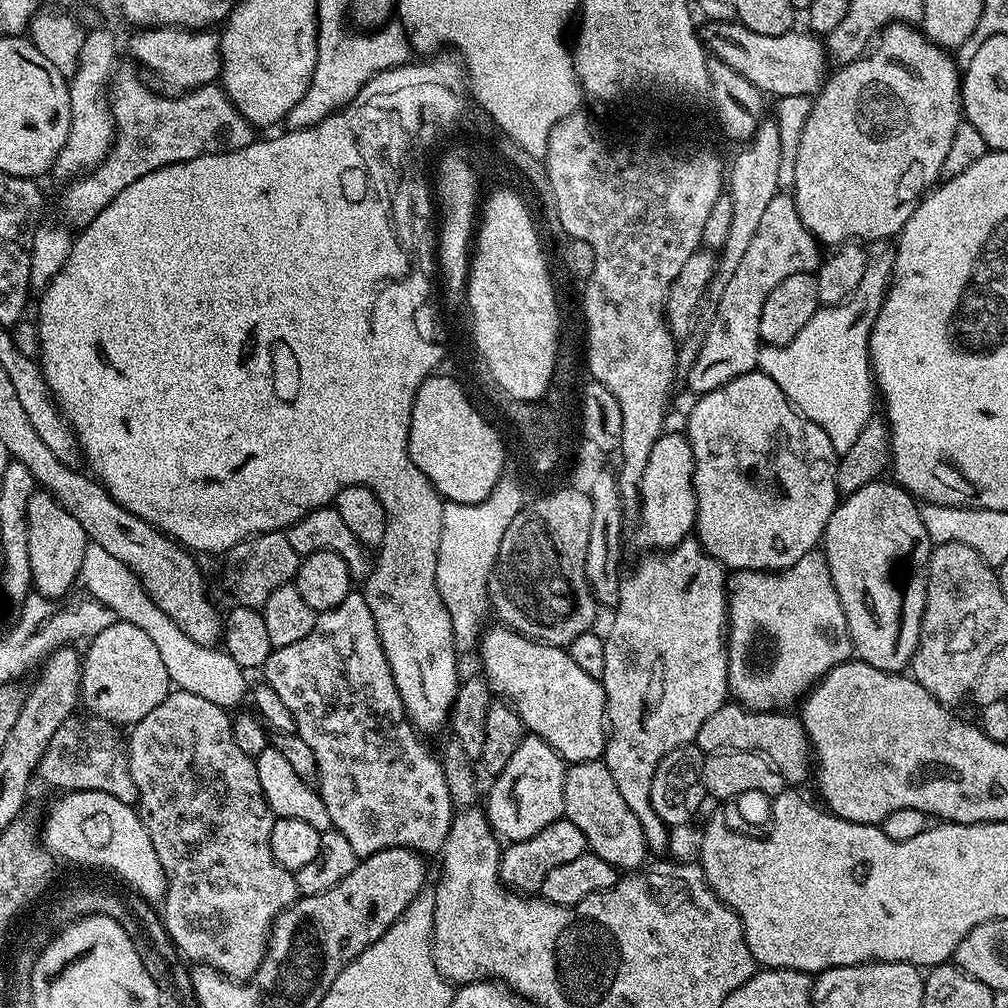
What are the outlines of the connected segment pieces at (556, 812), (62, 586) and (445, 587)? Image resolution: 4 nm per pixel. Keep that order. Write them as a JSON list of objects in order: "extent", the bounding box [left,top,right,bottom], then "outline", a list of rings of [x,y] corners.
[{"extent":[486,735,566,841],"outline":[[[525,735],[522,746],[514,750],[506,770],[495,773],[488,792],[486,815],[497,837],[505,841],[534,838],[538,830],[564,816],[564,773],[566,761],[545,740]]]},{"extent":[28,490,89,601],"outline":[[[37,490],[30,498],[28,507],[28,525],[30,526],[30,574],[35,595],[48,600],[59,601],[72,591],[78,570],[82,570],[82,558],[89,546],[86,530],[47,492]]]},{"extent":[436,478,522,653],"outline":[[[502,478],[491,494],[477,504],[445,503],[442,510],[442,534],[436,555],[436,585],[438,594],[450,614],[457,653],[475,653],[485,623],[484,611],[489,611],[488,579],[496,567],[502,534],[514,522],[522,507],[520,488],[509,478]]]}]

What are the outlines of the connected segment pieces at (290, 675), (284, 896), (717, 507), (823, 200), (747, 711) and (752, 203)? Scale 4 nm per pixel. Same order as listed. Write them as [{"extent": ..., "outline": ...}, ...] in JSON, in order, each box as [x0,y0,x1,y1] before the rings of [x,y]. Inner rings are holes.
[{"extent":[262,590,454,857],"outline":[[[353,590],[337,608],[319,613],[314,630],[306,638],[273,648],[262,675],[294,714],[296,735],[314,750],[320,770],[318,791],[322,802],[326,802],[332,828],[345,835],[356,857],[378,854],[387,848],[411,848],[421,854],[443,849],[454,815],[444,765],[437,753],[435,756],[424,745],[425,737],[408,719],[363,591]]]},{"extent":[126,690,298,982],"outline":[[[179,690],[169,691],[168,696],[146,718],[142,718],[136,724],[131,725],[132,737],[127,737],[126,747],[128,749],[128,765],[130,774],[134,778],[134,786],[138,786],[138,811],[141,822],[146,826],[146,834],[150,834],[150,842],[154,842],[154,850],[158,854],[158,862],[162,862],[162,870],[168,879],[168,889],[162,901],[162,917],[165,930],[169,938],[179,949],[182,957],[192,962],[203,962],[210,968],[223,972],[229,978],[235,978],[241,982],[247,981],[256,975],[264,961],[264,953],[268,951],[268,935],[272,933],[272,923],[276,915],[285,912],[287,908],[298,898],[296,891],[296,878],[291,872],[287,872],[283,866],[274,858],[270,850],[270,830],[274,819],[272,812],[268,809],[266,798],[262,794],[262,786],[258,782],[258,770],[256,761],[251,756],[242,754],[238,745],[234,743],[232,733],[232,716],[225,709],[199,697],[198,694],[181,692]]]},{"extent":[686,370,838,572],"outline":[[[753,370],[718,386],[718,390],[710,390],[695,397],[696,405],[688,412],[688,428],[686,435],[690,442],[690,450],[694,454],[694,494],[696,495],[696,527],[695,539],[700,541],[701,548],[708,555],[714,557],[725,569],[737,572],[781,572],[783,568],[792,568],[802,554],[813,551],[823,541],[826,522],[830,522],[830,514],[834,514],[838,503],[836,490],[836,465],[838,453],[830,443],[826,430],[810,418],[806,418],[801,412],[796,411],[795,406],[778,390],[778,382],[770,378],[765,372]]]},{"extent":[791,22,962,246],"outline":[[[908,22],[889,24],[880,33],[878,43],[871,51],[859,58],[852,58],[841,63],[844,65],[836,73],[833,71],[827,77],[820,91],[815,93],[810,118],[806,118],[806,127],[802,129],[802,142],[798,142],[798,158],[794,166],[794,182],[791,187],[794,189],[794,199],[800,221],[821,245],[839,246],[845,242],[871,242],[899,237],[900,231],[906,226],[910,214],[914,214],[922,197],[941,179],[942,162],[946,162],[946,153],[950,151],[950,142],[954,142],[954,130],[958,130],[962,119],[960,102],[962,72],[958,64],[956,68],[952,56],[953,53],[949,49],[939,48],[933,40],[924,35],[919,27]]]},{"extent":[694,702,814,786],"outline":[[[726,702],[718,710],[714,710],[714,714],[710,714],[710,718],[706,718],[706,722],[702,722],[702,730],[698,730],[694,742],[706,754],[714,750],[722,750],[723,748],[761,752],[778,770],[778,774],[782,774],[785,785],[800,786],[796,784],[802,783],[807,778],[808,767],[813,767],[814,757],[810,751],[804,723],[800,721],[799,715],[792,714],[792,716],[787,716],[788,714],[784,710],[755,712],[753,708],[746,708],[743,704]]]},{"extent":[710,119,782,294],"outline":[[[761,119],[751,140],[743,145],[744,150],[733,158],[726,172],[726,195],[734,206],[730,230],[726,233],[726,242],[718,249],[718,271],[710,285],[711,291],[718,294],[730,282],[730,274],[738,270],[738,262],[746,254],[750,242],[754,239],[754,230],[758,230],[762,213],[770,198],[774,198],[782,188],[782,142],[778,138],[775,119]]]}]

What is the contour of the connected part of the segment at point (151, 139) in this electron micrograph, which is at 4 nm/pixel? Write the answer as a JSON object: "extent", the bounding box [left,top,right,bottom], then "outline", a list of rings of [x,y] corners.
{"extent":[64,72,254,230],"outline":[[[122,72],[110,84],[110,107],[112,119],[116,125],[112,149],[97,168],[93,168],[91,172],[79,178],[69,179],[65,183],[68,185],[64,188],[64,212],[68,215],[69,222],[67,221],[67,223],[76,230],[90,224],[92,219],[115,196],[122,194],[122,190],[126,190],[126,186],[130,186],[130,182],[138,182],[138,178],[142,178],[154,170],[178,162],[186,162],[190,158],[242,150],[246,146],[250,146],[254,139],[253,124],[234,107],[219,83],[203,84],[201,88],[194,88],[190,92],[161,94],[159,91],[151,92],[134,73]]]}

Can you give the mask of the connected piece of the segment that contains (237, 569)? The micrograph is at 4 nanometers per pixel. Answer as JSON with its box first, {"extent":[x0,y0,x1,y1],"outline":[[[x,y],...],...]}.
{"extent":[226,531,301,609],"outline":[[[283,531],[261,532],[259,536],[235,544],[226,556],[228,584],[236,595],[235,603],[241,608],[263,609],[266,598],[270,598],[278,586],[295,581],[301,559]]]}

